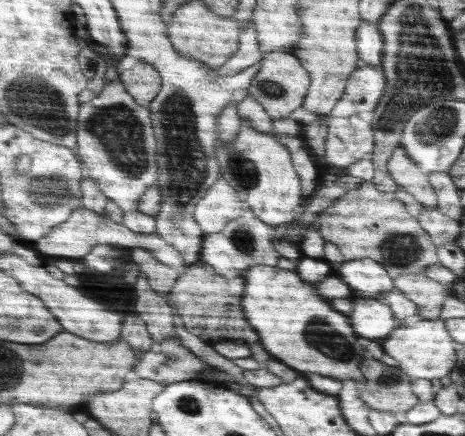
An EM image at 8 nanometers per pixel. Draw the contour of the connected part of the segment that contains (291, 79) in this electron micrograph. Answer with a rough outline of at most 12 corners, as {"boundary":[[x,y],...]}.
{"boundary":[[294,53],[265,54],[249,95],[271,118],[302,105],[309,73]]}

